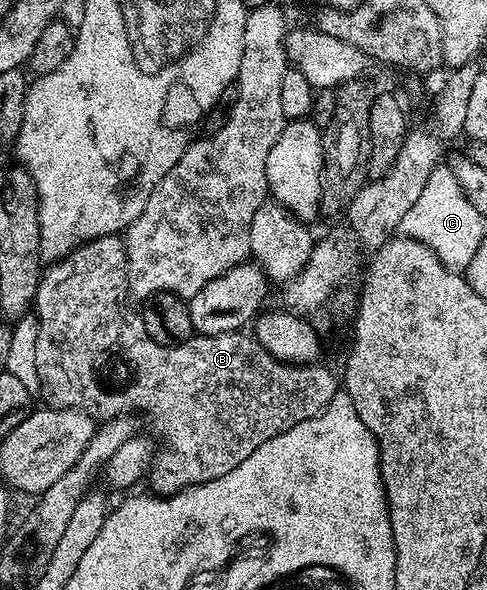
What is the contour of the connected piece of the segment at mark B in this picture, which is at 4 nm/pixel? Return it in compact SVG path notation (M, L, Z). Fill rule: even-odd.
M99 235L96 239L91 239L89 243L81 243L69 255L57 258L53 263L56 264L49 271L47 268L41 274L40 284L36 290L34 300L34 314L36 320L40 322L38 325L38 341L34 345L34 365L38 365L38 377L40 378L42 392L44 391L45 397L48 398L47 402L57 409L61 407L79 408L91 397L92 386L95 383L121 383L124 386L124 392L120 395L120 403L124 406L121 408L125 412L141 413L140 411L145 411L146 414L153 415L156 419L172 419L169 423L160 423L156 427L157 433L168 442L168 451L157 450L150 468L151 490L161 496L174 495L178 491L183 491L186 487L193 487L206 481L214 481L218 477L230 473L230 469L242 465L242 461L246 461L246 457L250 457L250 453L254 453L254 449L258 449L258 445L278 437L278 433L290 429L295 423L301 423L310 417L321 415L338 393L338 379L337 376L336 379L332 376L330 368L320 367L319 362L285 363L283 359L276 359L266 349L262 349L259 341L243 330L222 333L221 335L196 335L173 347L158 345L158 341L154 341L150 337L150 333L146 333L143 314L137 308L135 311L131 307L134 299L128 290L128 254L124 248L123 238L120 235Z

